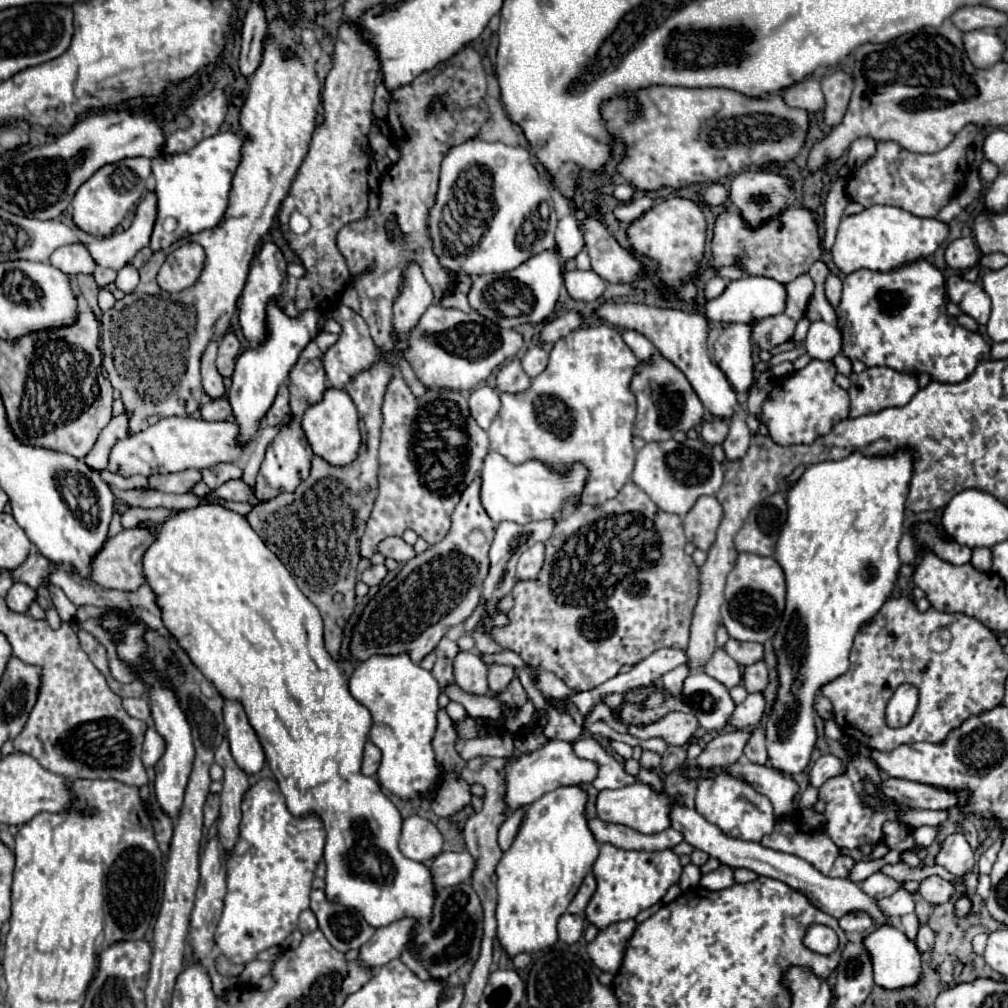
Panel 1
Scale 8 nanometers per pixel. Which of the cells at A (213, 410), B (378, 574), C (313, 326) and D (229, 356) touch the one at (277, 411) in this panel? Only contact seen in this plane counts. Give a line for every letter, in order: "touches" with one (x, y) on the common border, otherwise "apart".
A: apart
B: apart
C: touches (274, 400)
D: apart

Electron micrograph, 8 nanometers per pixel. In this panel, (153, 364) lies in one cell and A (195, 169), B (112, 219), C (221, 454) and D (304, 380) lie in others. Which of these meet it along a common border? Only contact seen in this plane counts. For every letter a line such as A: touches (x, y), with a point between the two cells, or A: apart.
A: touches (229, 191)
B: apart
C: touches (162, 418)
D: apart

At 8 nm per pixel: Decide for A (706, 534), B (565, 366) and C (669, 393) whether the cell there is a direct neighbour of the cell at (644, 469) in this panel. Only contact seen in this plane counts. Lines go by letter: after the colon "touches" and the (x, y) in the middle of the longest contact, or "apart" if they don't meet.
A: touches (695, 503)
B: touches (634, 463)
C: touches (658, 440)

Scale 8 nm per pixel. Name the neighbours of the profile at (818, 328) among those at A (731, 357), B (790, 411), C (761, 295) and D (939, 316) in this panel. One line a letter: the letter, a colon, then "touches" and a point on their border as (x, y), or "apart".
A: apart
B: touches (821, 360)
C: apart
D: touches (840, 337)

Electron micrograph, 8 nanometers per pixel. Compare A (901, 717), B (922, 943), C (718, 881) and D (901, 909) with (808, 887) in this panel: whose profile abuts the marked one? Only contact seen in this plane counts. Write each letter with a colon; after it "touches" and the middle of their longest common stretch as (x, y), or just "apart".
A: apart
B: apart
C: touches (728, 865)
D: touches (883, 910)

